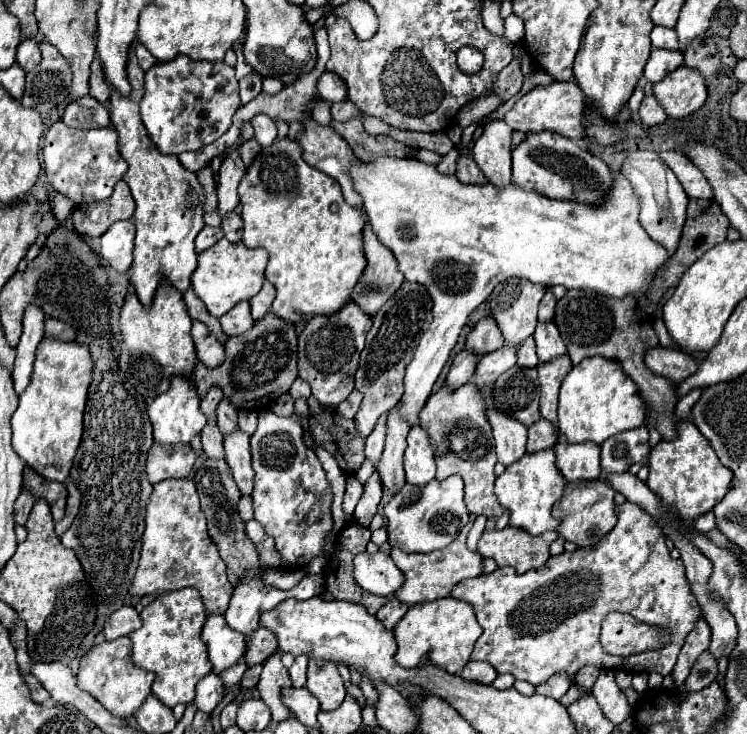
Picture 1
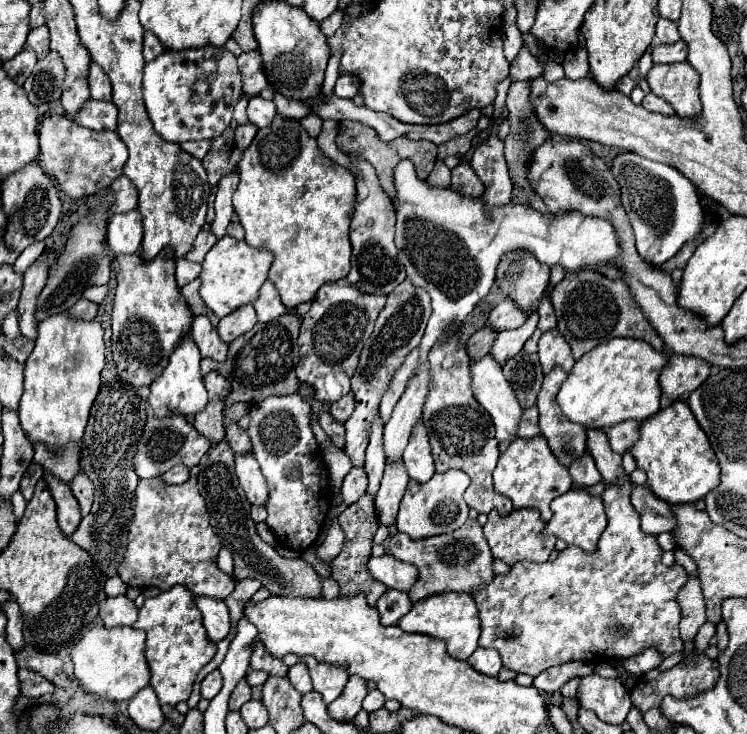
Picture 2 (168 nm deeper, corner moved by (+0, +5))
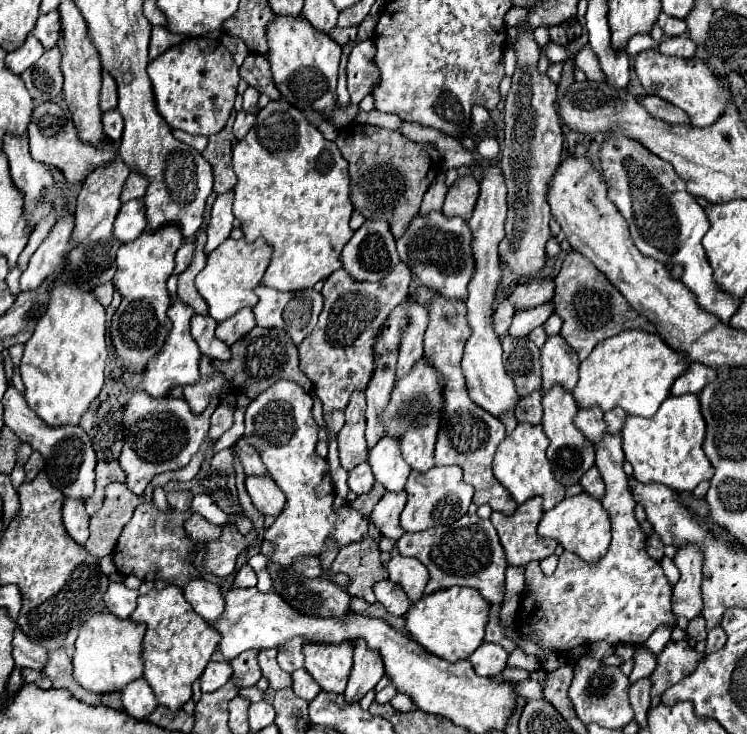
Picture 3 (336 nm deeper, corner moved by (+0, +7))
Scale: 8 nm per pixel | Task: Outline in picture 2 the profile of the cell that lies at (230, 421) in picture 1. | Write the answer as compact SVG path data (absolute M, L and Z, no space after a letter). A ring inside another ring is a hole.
M235 422L225 428L225 440L231 446L233 454L247 454L247 452L251 452L251 440L247 436L247 430L243 430Z

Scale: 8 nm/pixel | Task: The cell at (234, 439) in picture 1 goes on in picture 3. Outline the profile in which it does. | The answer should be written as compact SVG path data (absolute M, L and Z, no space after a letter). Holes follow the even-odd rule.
M261 474L261 476L247 476L245 478L245 486L247 492L255 504L255 508L261 514L271 514L277 516L279 510L283 510L283 492L279 490L279 486L271 480L271 476Z

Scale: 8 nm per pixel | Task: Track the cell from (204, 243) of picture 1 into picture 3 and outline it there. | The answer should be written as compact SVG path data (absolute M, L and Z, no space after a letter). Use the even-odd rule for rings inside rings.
M195 240L183 244L183 246L177 250L177 258L175 258L175 262L177 262L175 274L181 274L183 270L187 270L187 266L189 266L191 260L193 260L193 254L195 254Z

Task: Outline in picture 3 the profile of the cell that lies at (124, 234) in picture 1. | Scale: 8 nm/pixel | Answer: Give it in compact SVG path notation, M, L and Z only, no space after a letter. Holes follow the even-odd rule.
M143 200L123 204L113 224L115 238L123 242L123 246L117 250L117 274L113 284L123 300L111 320L111 340L119 366L129 372L145 372L147 362L163 350L169 336L171 320L167 316L167 308L171 306L171 298L167 292L167 278L175 270L175 252L183 244L183 236L177 226L165 226L153 234L143 232L145 226L147 220Z

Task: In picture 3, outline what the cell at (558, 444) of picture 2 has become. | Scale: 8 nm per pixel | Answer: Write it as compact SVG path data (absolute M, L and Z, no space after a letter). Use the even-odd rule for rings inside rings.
M553 386L551 390L547 390L543 394L543 422L541 424L549 438L547 458L551 462L555 478L565 486L577 484L579 478L595 464L595 448L591 442L587 442L583 432L579 428L575 428L575 422L573 422L575 414L577 414L575 400L573 400L571 392L565 390L563 386Z

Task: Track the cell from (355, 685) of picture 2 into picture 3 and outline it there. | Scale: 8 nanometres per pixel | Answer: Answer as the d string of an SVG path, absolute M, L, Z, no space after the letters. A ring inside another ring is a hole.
M359 642L359 646L355 646L349 682L343 692L345 702L359 702L369 690L375 688L375 684L381 678L383 678L383 662L379 662L379 654L371 654L371 650L367 650L363 642Z

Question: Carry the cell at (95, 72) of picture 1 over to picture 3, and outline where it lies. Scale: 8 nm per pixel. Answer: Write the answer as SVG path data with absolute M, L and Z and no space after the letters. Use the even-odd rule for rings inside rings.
M103 70L103 86L101 86L101 96L99 96L99 106L101 110L113 110L117 106L117 86L115 80L109 76L109 72Z

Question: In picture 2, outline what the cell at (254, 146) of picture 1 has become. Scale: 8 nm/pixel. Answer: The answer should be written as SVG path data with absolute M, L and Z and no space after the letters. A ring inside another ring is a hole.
M251 122L237 126L237 130L235 130L235 146L237 146L239 150L247 148L247 144L251 144L251 140L255 138L255 132L257 132L257 128L255 128L255 124L251 124Z

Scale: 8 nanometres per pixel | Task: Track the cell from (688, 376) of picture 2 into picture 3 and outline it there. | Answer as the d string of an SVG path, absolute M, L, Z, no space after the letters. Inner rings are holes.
M691 362L685 370L685 374L681 374L673 386L671 386L671 394L673 396L681 396L681 394L699 394L703 390L703 386L707 386L709 382L715 380L717 370L703 366L703 364L695 364Z

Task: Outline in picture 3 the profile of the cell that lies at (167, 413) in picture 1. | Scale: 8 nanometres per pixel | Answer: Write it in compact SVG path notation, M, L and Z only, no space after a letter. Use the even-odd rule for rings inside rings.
M181 302L173 304L169 308L169 318L173 322L173 328L169 332L169 338L163 346L163 352L157 354L149 364L147 364L147 370L145 370L145 382L143 382L143 388L145 392L151 396L151 398L163 398L167 396L175 386L193 386L199 382L199 358L201 358L201 352L199 352L199 346L197 342L193 340L191 336L191 330L189 330L189 322L193 318L193 310L189 306L183 306Z

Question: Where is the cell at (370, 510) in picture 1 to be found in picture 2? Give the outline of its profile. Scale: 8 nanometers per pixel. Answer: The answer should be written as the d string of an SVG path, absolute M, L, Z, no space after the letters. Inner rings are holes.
M379 414L375 416L371 424L371 436L367 446L367 458L365 458L365 472L369 476L369 488L367 494L375 494L379 490L379 482L383 478L385 470L385 454L383 454L383 422Z

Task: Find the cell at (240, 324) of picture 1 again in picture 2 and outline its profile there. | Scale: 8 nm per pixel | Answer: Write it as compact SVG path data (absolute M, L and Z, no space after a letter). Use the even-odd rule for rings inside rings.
M247 304L247 306L237 308L237 310L235 310L235 312L231 312L229 316L221 318L221 320L219 320L217 330L219 330L221 340L229 344L229 342L233 342L237 336L241 336L241 334L249 332L255 324L257 324L255 310L253 310L253 306L251 306L251 304Z

